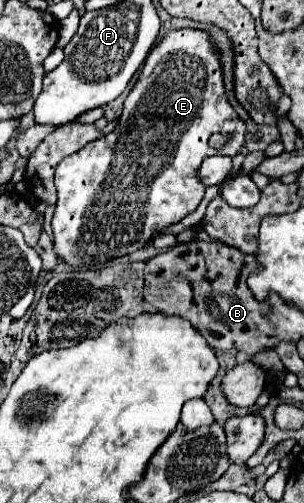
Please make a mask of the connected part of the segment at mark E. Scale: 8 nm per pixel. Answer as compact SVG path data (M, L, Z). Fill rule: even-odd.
M198 29L170 31L148 55L140 79L124 101L118 127L106 137L100 137L78 153L62 159L56 167L58 203L52 217L54 253L70 267L82 267L92 263L106 263L142 249L162 229L196 211L206 191L198 179L200 163L210 155L234 157L244 141L246 125L226 99L220 55L216 53L216 47L208 35ZM212 133L230 137L224 149L208 147L208 137Z

